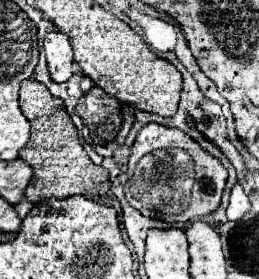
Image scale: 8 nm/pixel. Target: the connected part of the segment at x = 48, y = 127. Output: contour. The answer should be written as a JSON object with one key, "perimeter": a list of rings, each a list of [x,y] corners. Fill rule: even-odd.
{"perimeter":[[[30,78],[30,80],[24,80],[20,86],[20,108],[32,126],[30,140],[20,150],[20,158],[26,160],[30,164],[30,168],[34,170],[34,178],[30,180],[30,184],[26,188],[26,198],[32,204],[36,204],[36,202],[40,202],[44,198],[52,198],[52,196],[58,200],[64,200],[68,196],[82,194],[88,200],[112,206],[114,210],[120,212],[120,202],[112,196],[108,172],[104,172],[104,168],[96,166],[84,152],[80,140],[78,140],[76,126],[72,124],[72,120],[64,108],[64,102],[60,98],[52,96],[44,84]]]}

